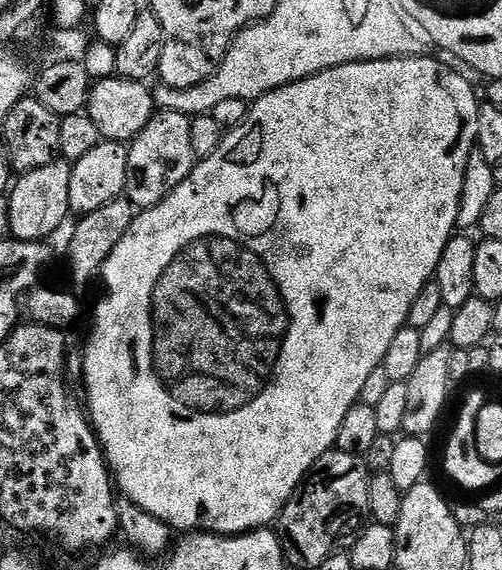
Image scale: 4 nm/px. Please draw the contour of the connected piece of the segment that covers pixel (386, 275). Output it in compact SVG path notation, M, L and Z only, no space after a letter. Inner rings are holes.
M429 57L384 58L374 62L343 64L324 70L321 74L312 74L310 78L293 82L289 86L280 86L278 90L256 99L249 107L245 122L226 133L225 139L210 158L200 159L187 176L187 180L183 180L183 184L176 186L158 206L152 206L150 210L141 210L134 217L130 230L115 246L114 251L107 256L105 265L101 267L99 282L105 285L105 295L98 300L97 307L93 310L93 327L90 328L89 339L85 342L85 398L89 401L87 418L97 434L97 439L101 442L101 449L105 451L105 460L116 489L143 512L157 517L174 531L236 536L247 534L250 530L272 527L280 519L281 510L289 503L289 498L298 493L299 487L308 478L314 464L326 452L336 447L343 416L347 416L351 407L358 405L363 384L367 384L367 376L371 376L371 372L375 372L375 368L382 365L395 334L407 326L412 304L425 286L434 281L437 265L443 256L443 248L447 248L447 244L458 229L457 217L464 186L464 174L467 172L468 158L478 145L480 105L472 84L463 75L456 74L451 67L444 66L443 63Z

